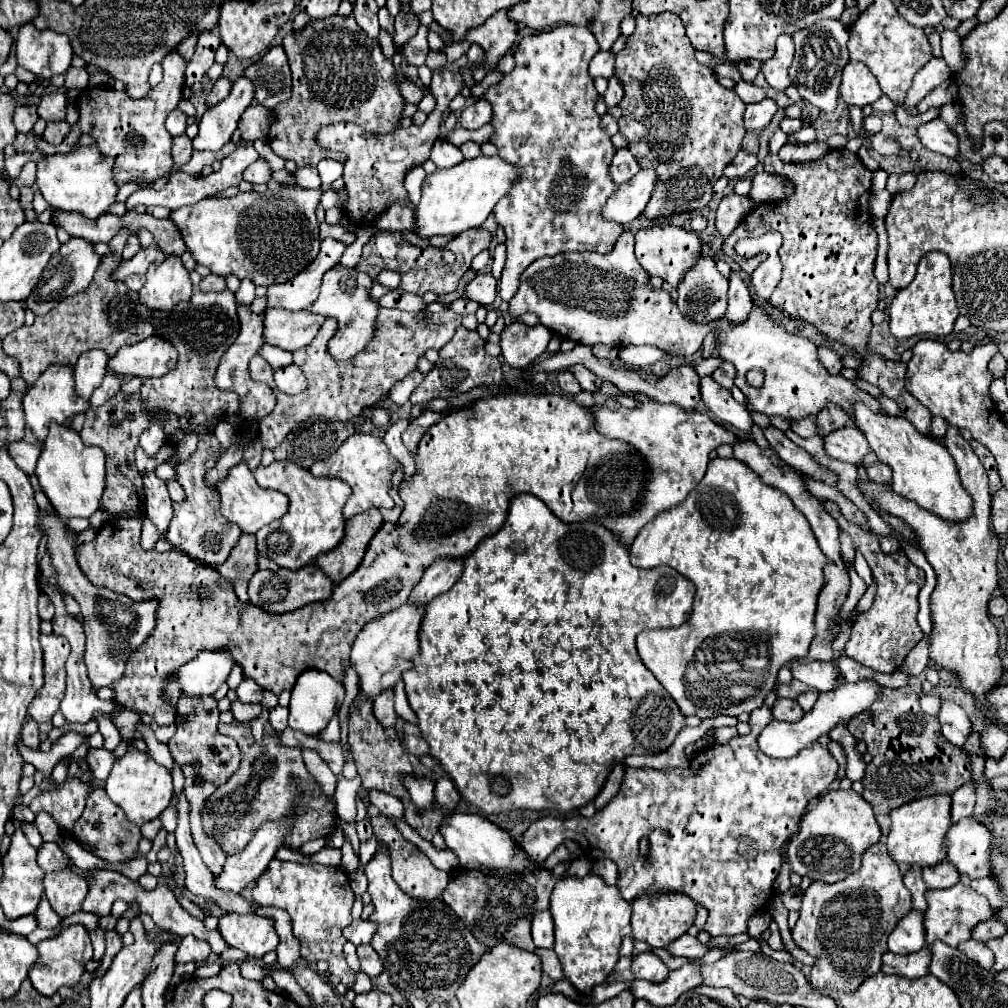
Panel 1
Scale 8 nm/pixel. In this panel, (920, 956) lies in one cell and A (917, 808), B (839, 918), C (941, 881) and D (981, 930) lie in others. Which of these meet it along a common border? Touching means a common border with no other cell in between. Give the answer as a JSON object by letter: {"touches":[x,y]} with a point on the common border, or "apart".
{"A":"apart","B":{"touches":[881,960]},"C":"apart","D":"apart"}

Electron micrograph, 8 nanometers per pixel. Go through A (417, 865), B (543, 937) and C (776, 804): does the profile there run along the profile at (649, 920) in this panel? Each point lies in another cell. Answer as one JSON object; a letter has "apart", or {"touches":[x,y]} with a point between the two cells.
{"A":"apart","B":"apart","C":{"touches":[666,892]}}

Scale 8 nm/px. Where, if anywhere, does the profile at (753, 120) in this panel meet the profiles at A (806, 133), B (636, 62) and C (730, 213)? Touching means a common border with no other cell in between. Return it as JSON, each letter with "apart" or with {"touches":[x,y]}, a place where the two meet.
{"A":"apart","B":{"touches":[742,118]},"C":"apart"}

